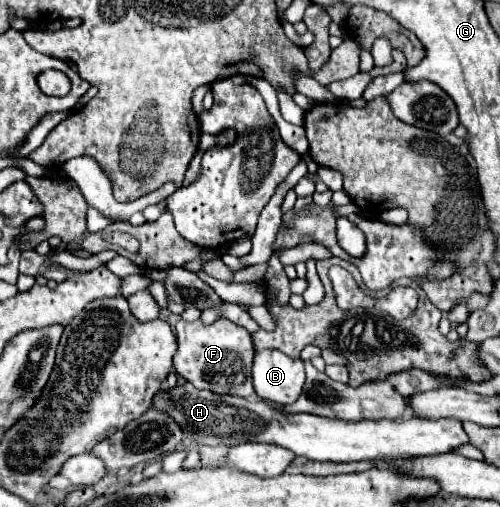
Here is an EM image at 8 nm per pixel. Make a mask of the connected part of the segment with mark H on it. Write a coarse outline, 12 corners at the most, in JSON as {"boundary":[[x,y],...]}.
{"boundary":[[191,383],[153,407],[205,445],[271,443],[311,461],[449,453],[459,419],[283,415]]}

